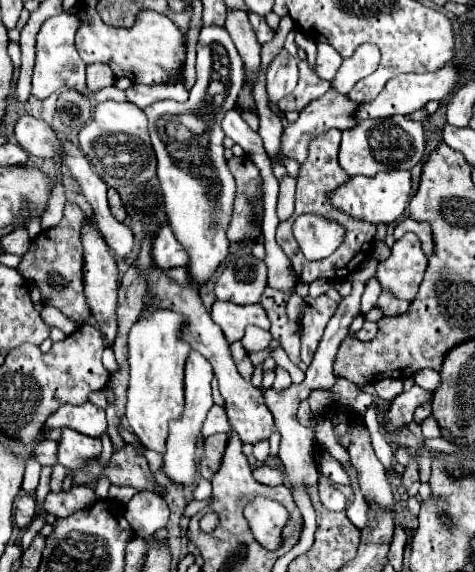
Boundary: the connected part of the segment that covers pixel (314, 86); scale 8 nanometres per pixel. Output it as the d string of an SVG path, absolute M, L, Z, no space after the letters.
M299 60L299 84L297 84L297 90L291 94L291 98L283 98L279 102L279 108L283 112L289 112L289 110L301 112L309 102L321 98L329 88L331 86L329 86L327 80L319 80L319 76L311 72L307 62Z

